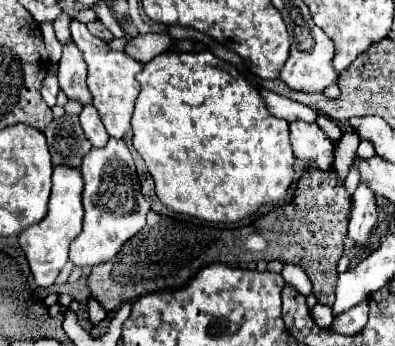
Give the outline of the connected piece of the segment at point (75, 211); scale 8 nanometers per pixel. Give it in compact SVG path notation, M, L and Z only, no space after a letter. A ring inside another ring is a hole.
M54 166L52 174L52 194L48 202L48 214L38 224L26 228L20 234L20 246L28 258L30 270L34 274L34 282L42 288L48 288L54 284L56 276L68 262L68 246L72 238L76 238L82 230L82 190L84 190L84 178L78 168L70 166Z

